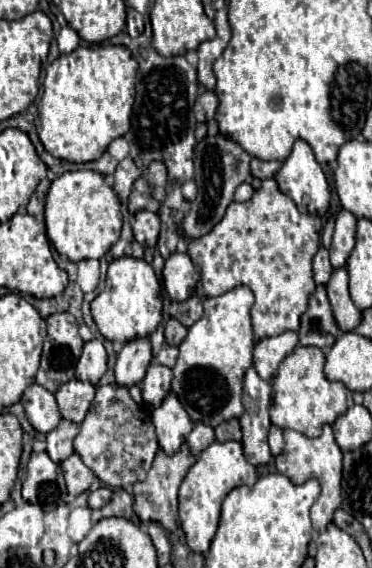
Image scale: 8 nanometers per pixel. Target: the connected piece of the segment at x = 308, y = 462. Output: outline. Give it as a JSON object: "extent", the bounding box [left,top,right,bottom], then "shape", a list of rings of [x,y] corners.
{"extent":[275,425,341,531],"shape":[[[331,425],[323,427],[323,433],[315,439],[309,439],[293,429],[285,429],[283,431],[283,439],[285,439],[285,447],[283,451],[275,457],[275,465],[277,471],[287,475],[289,479],[293,479],[293,483],[303,483],[309,477],[317,477],[321,483],[321,495],[319,499],[313,503],[311,507],[311,521],[313,527],[317,531],[323,531],[325,525],[333,519],[333,511],[341,505],[341,449],[335,443]]]}

